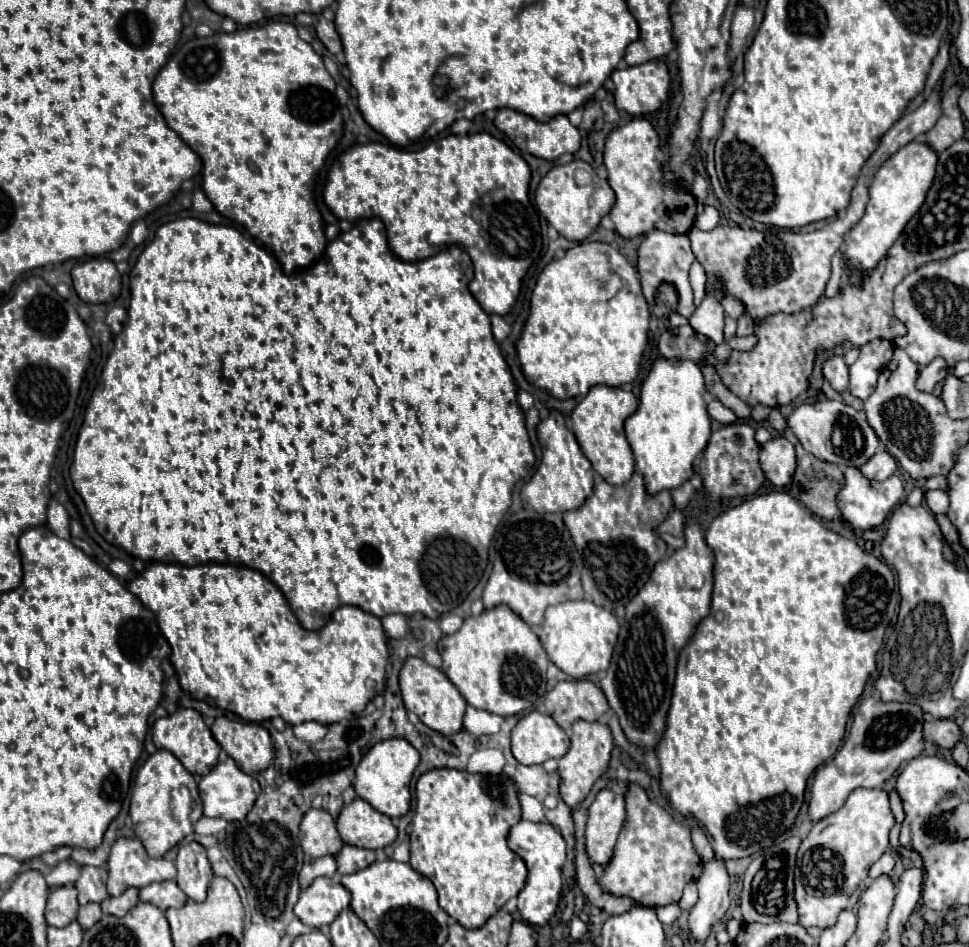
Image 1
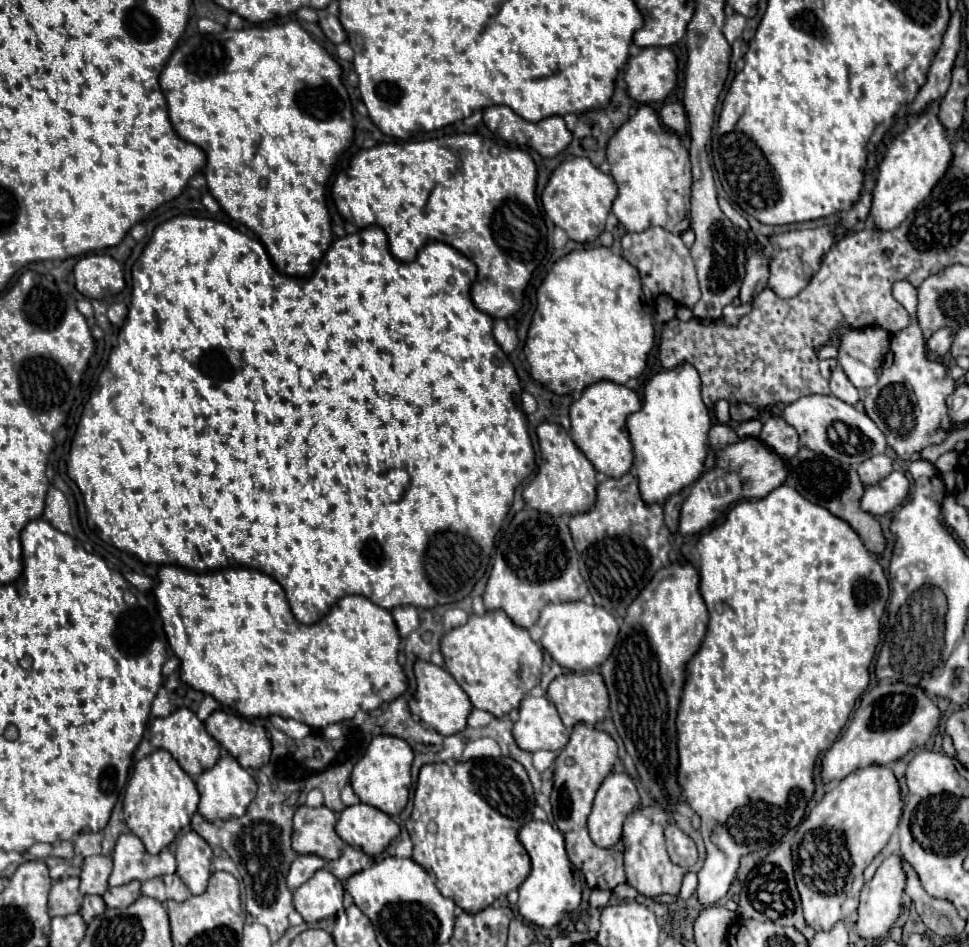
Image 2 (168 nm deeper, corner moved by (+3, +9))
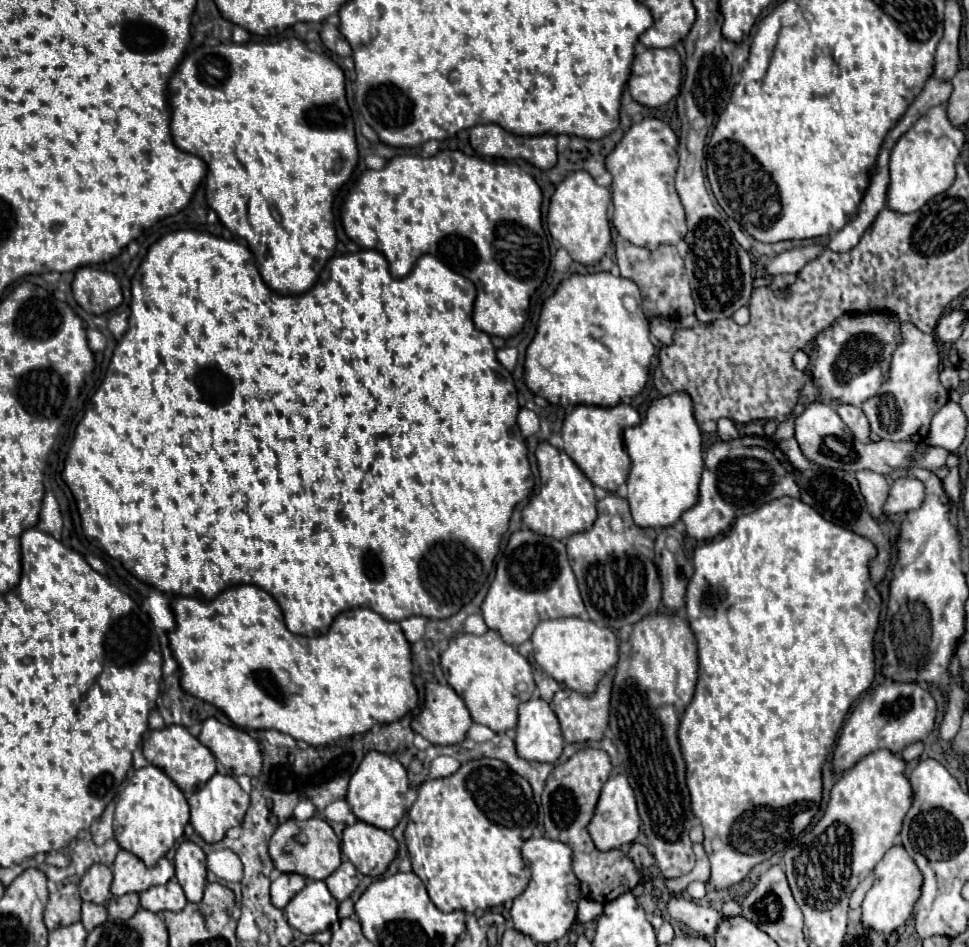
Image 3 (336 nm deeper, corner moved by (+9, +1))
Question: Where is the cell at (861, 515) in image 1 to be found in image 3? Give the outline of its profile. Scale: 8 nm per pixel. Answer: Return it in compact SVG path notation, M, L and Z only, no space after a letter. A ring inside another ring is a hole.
M902 476L892 484L884 512L886 514L910 512L910 510L920 508L922 502L924 502L924 484L916 478Z

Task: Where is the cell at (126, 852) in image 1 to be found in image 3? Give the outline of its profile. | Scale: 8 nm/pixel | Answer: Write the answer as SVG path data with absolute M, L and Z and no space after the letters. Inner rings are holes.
M120 850L120 854L116 856L116 862L112 866L112 872L114 872L112 894L124 896L128 892L144 892L152 886L166 884L174 876L174 864L166 858L160 858L158 866L148 868L134 854Z

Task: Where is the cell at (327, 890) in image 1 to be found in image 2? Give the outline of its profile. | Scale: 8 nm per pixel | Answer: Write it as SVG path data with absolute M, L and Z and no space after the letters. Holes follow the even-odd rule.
M318 870L306 884L294 890L294 908L308 924L316 924L342 910L342 896L342 882L328 870Z

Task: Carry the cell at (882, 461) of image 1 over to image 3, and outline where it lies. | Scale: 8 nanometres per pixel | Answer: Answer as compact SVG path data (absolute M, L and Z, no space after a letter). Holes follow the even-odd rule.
M860 470L856 472L856 480L860 484L860 492L864 494L866 498L866 504L868 504L868 510L870 514L878 520L878 522L888 522L888 516L884 514L884 502L888 498L888 482L882 474L876 474L872 470Z

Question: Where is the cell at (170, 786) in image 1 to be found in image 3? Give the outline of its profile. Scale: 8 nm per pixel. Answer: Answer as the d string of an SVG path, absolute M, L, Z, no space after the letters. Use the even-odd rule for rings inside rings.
M148 764L132 774L120 794L114 812L114 838L122 850L138 856L148 866L156 866L176 840L183 836L190 819L188 806L182 790L160 768Z

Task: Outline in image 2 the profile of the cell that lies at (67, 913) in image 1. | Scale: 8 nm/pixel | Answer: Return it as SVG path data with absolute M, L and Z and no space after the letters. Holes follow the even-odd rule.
M66 876L52 884L50 898L48 898L48 914L54 916L68 916L80 910L82 894L78 892L78 878Z

